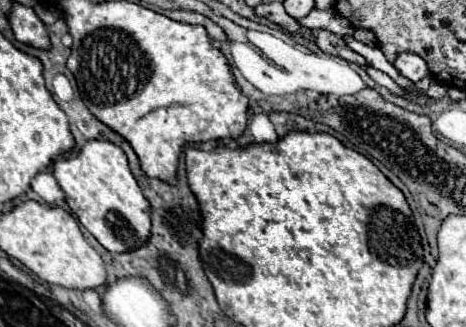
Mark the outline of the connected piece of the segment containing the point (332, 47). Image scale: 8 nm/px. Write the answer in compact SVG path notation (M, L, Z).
M317 30L317 32L315 32L315 44L317 44L325 54L345 58L345 60L349 60L349 62L359 64L359 66L365 68L365 70L369 68L367 60L365 60L361 54L353 52L353 50L343 42L341 36L337 36L337 34L329 32L329 30Z

